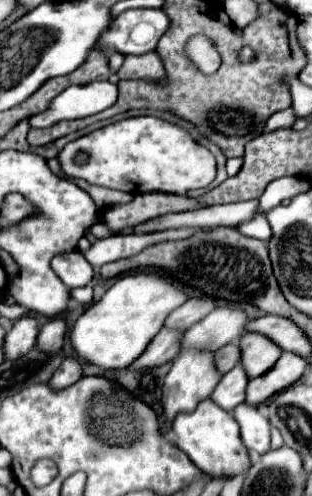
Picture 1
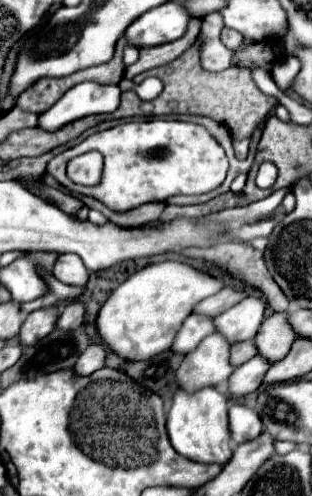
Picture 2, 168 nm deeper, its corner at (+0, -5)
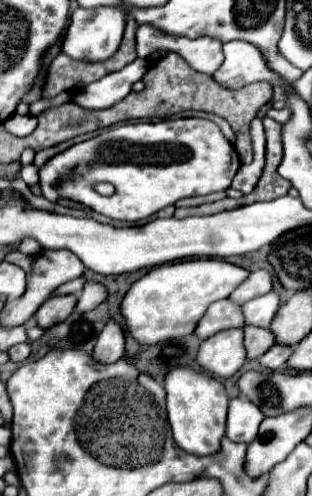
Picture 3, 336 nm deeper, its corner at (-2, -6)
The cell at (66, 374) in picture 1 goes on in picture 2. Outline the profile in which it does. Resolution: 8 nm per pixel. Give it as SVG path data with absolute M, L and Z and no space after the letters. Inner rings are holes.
M89 345L79 355L73 371L75 371L75 375L85 377L85 375L91 375L93 371L101 369L103 367L103 361L105 361L105 347L103 345Z

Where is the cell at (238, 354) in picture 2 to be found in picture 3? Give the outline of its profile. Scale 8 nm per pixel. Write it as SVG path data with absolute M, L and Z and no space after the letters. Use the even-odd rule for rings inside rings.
M245 326L245 348L247 348L247 358L261 358L273 344L275 344L275 334L269 328L259 328L259 326Z

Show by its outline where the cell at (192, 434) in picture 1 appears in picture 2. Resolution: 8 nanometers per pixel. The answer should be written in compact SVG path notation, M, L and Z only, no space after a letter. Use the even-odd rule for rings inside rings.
M215 387L199 389L193 395L179 389L173 397L173 407L167 415L167 431L171 445L179 451L179 455L191 461L205 465L213 465L213 463L225 465L233 455L227 411L229 411L229 401Z

